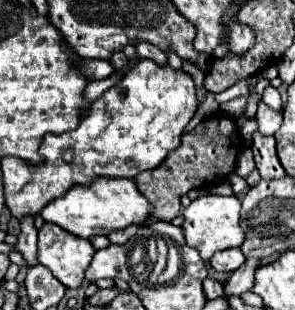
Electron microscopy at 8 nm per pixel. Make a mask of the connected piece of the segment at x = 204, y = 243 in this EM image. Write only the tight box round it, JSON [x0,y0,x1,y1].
[184,196,246,262]

